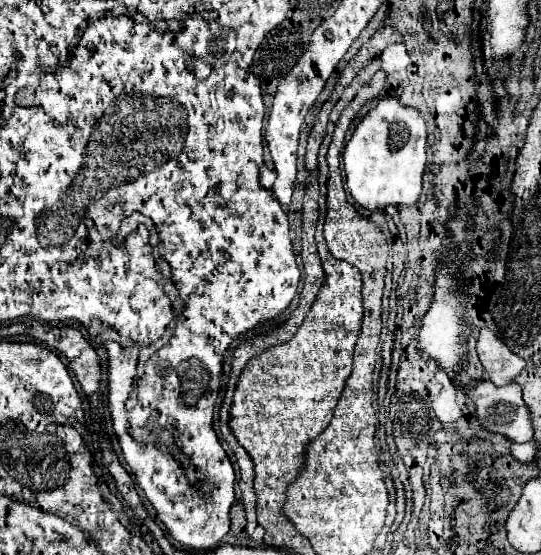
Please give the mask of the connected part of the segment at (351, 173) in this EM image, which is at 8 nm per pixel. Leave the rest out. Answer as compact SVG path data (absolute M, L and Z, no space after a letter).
M384 96L378 106L356 126L344 150L344 170L348 190L356 204L366 210L384 210L386 206L412 206L422 190L422 172L426 166L426 122L418 110L406 108L394 96Z

